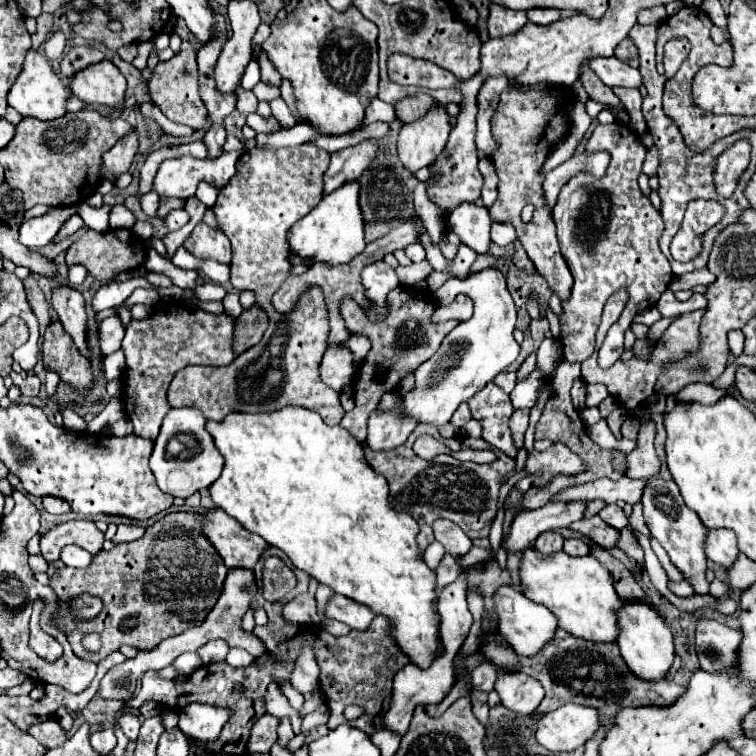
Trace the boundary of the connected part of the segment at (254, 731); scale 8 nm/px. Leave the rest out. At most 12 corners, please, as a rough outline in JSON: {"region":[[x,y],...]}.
{"region":[[265,714],[253,727],[249,753],[267,753],[281,719]]}

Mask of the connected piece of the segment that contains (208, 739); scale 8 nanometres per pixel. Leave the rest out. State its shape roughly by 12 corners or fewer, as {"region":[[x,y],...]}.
{"region":[[189,703],[179,729],[203,745],[215,743],[227,709]]}

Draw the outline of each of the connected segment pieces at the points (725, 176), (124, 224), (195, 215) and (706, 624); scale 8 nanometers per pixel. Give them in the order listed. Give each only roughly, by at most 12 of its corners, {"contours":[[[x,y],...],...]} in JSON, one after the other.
{"contours":[[[739,139],[717,157],[713,185],[729,197],[749,165],[751,145]],[[127,207],[109,211],[111,229],[131,229],[135,217]],[[197,197],[185,199],[183,209],[189,213],[187,225],[203,219],[207,207]],[[697,619],[695,647],[705,671],[731,669],[741,633]]]}

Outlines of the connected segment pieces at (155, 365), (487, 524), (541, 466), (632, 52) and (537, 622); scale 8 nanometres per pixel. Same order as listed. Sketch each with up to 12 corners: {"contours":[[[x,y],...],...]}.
{"contours":[[[183,305],[125,331],[123,405],[155,441],[187,365],[229,365],[237,319]],[[365,449],[389,503],[419,523],[423,553],[439,517],[487,537],[513,457],[431,465],[411,449]],[[555,443],[543,453],[529,453],[529,475],[543,471],[535,485],[557,473],[579,473],[581,459],[569,447]],[[625,37],[615,57],[637,67],[637,47],[631,37]],[[513,587],[493,595],[499,633],[519,655],[535,655],[557,619]]]}

